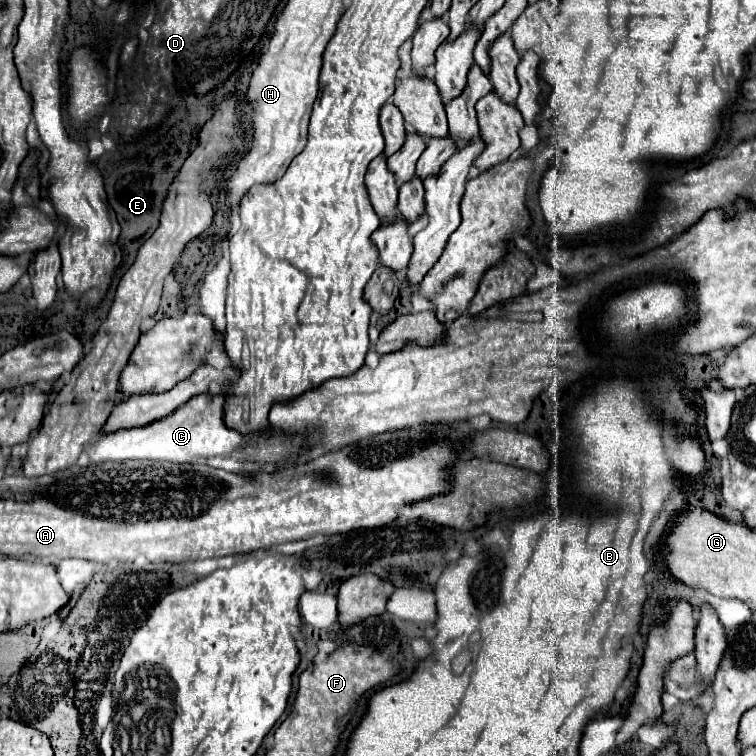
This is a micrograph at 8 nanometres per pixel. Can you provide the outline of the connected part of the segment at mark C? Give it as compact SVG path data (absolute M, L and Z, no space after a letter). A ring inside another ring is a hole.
M206 394L194 396L174 414L156 420L144 428L118 430L108 436L100 436L94 446L86 448L94 464L100 462L124 462L124 460L164 460L164 462L192 462L194 458L230 456L236 448L244 444L244 438L236 430L224 426L224 396L214 396L208 402Z

